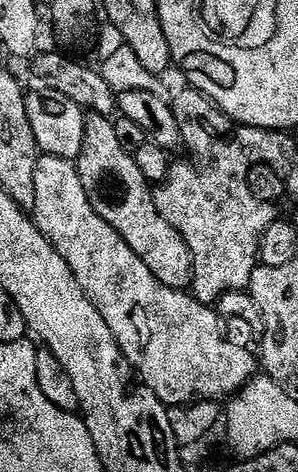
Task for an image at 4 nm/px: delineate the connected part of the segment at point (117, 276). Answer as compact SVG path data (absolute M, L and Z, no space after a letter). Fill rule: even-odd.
M41 156L35 168L35 204L31 217L39 232L49 238L49 243L67 260L75 280L83 288L85 295L95 304L95 308L103 316L107 328L115 336L119 348L125 353L140 381L166 407L183 406L198 400L225 400L244 388L258 373L259 362L249 350L244 350L237 342L232 342L221 327L223 318L212 305L205 305L184 289L176 290L161 283L152 274L151 269L135 256L135 252L91 208L87 200L87 192L83 188L83 180L79 180L76 165L70 159Z

